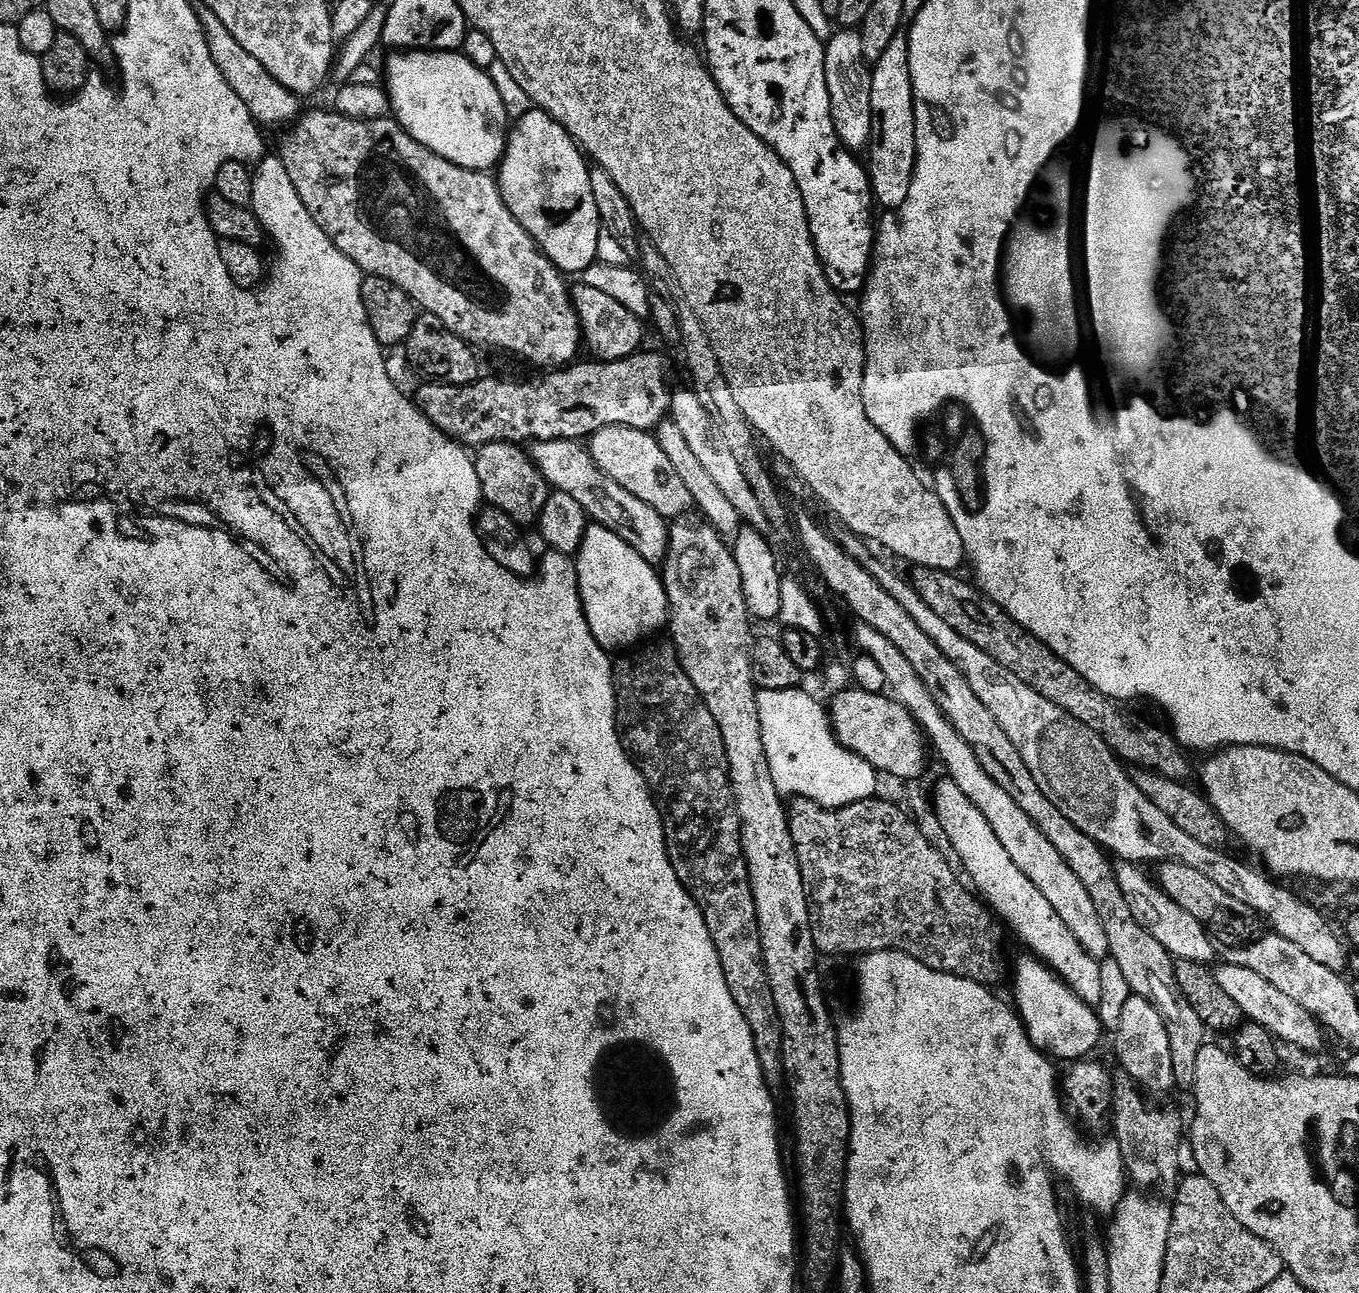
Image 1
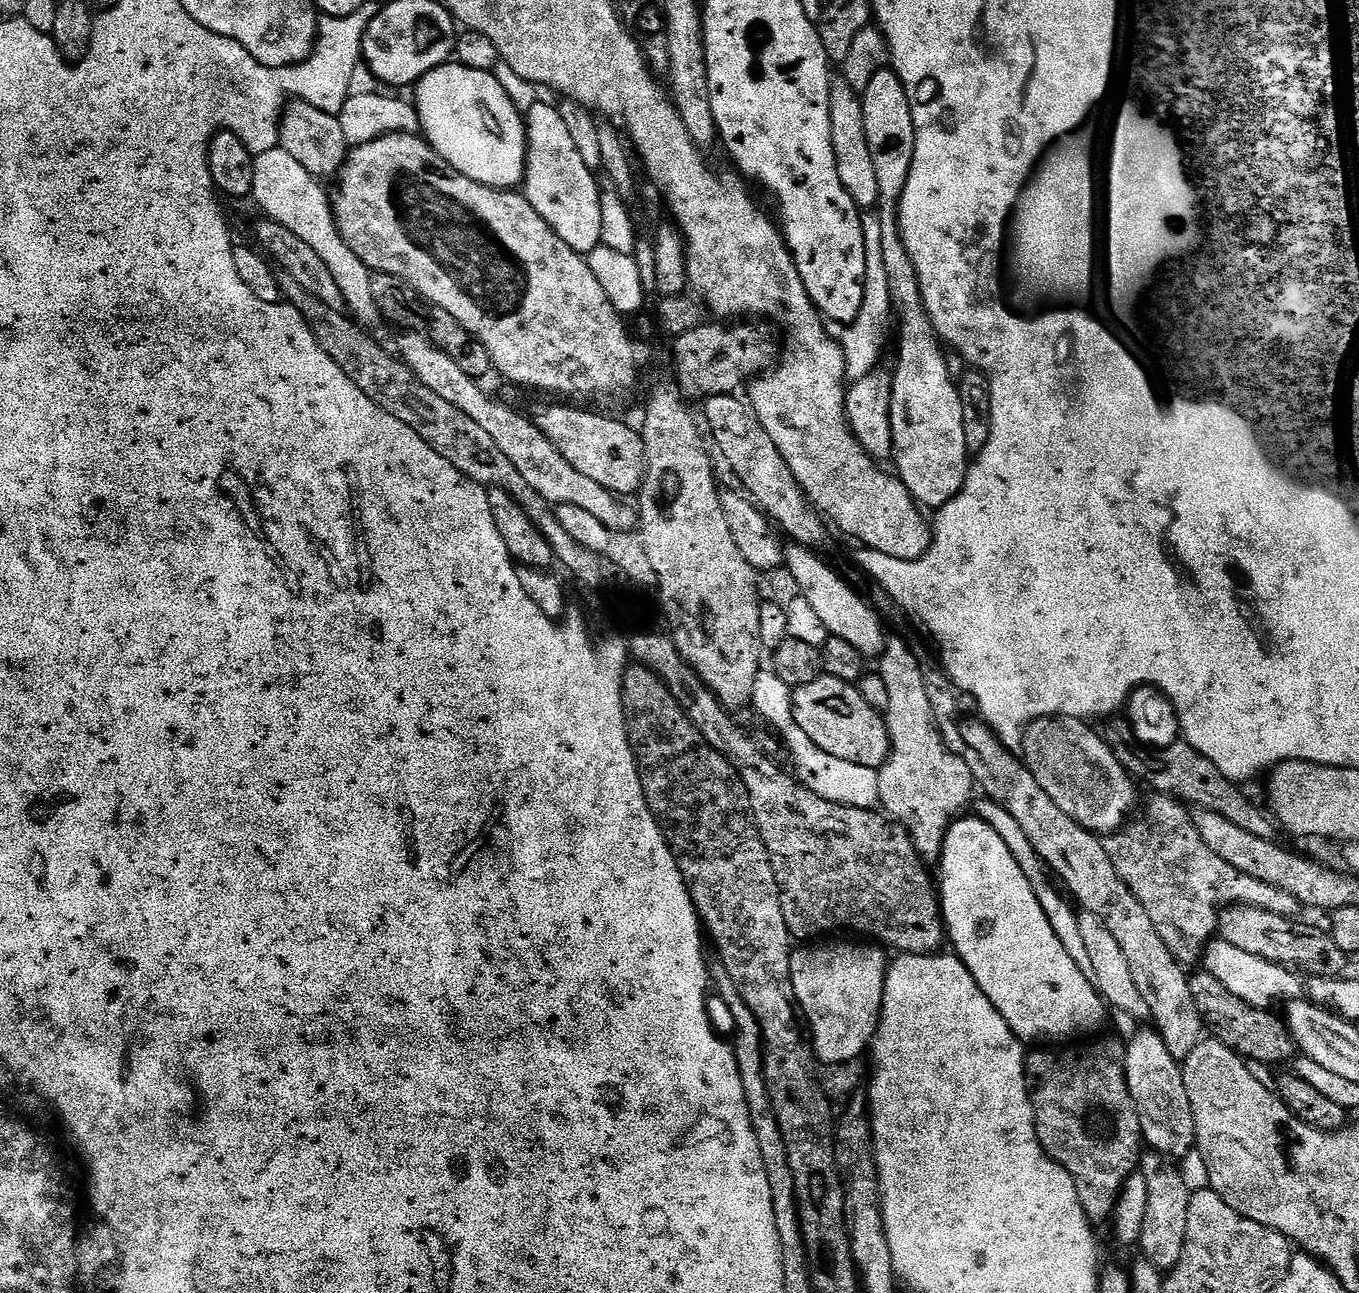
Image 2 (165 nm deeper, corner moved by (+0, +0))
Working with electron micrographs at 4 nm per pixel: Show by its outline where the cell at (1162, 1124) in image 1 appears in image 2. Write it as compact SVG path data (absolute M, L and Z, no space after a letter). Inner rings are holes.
M1145 1151L1140 1157L1138 1172L1145 1176L1147 1187L1146 1216L1142 1221L1141 1236L1138 1248L1144 1251L1143 1259L1161 1270L1171 1270L1182 1256L1182 1246L1186 1244L1186 1214L1190 1206L1192 1192L1184 1181L1184 1176L1175 1168L1175 1163L1166 1162L1165 1157L1158 1152Z

